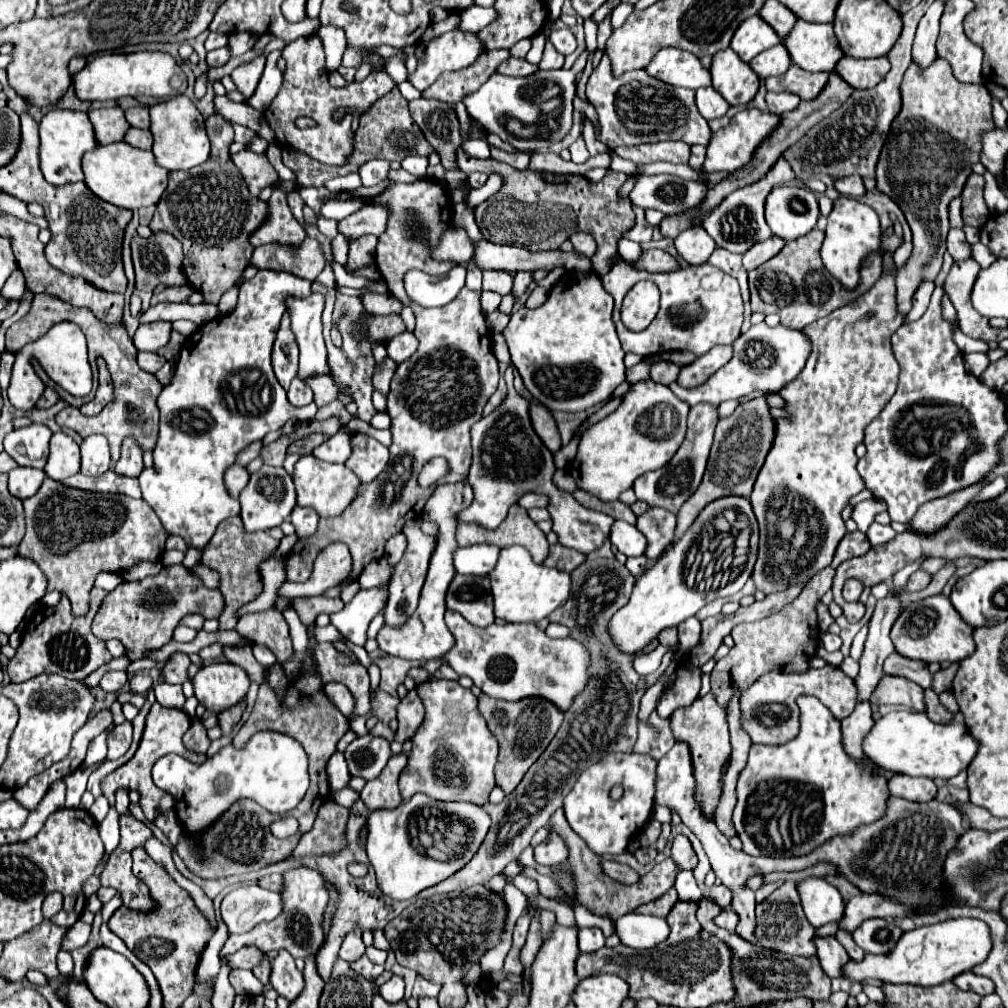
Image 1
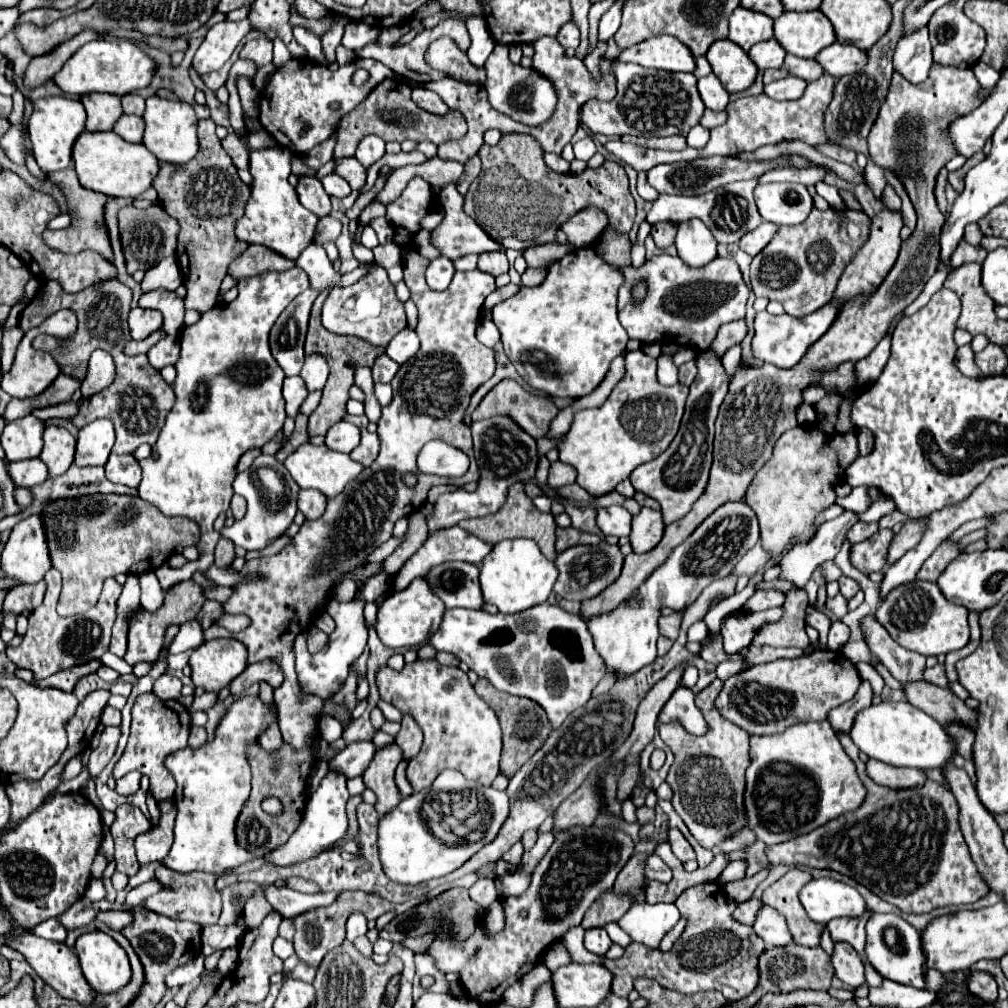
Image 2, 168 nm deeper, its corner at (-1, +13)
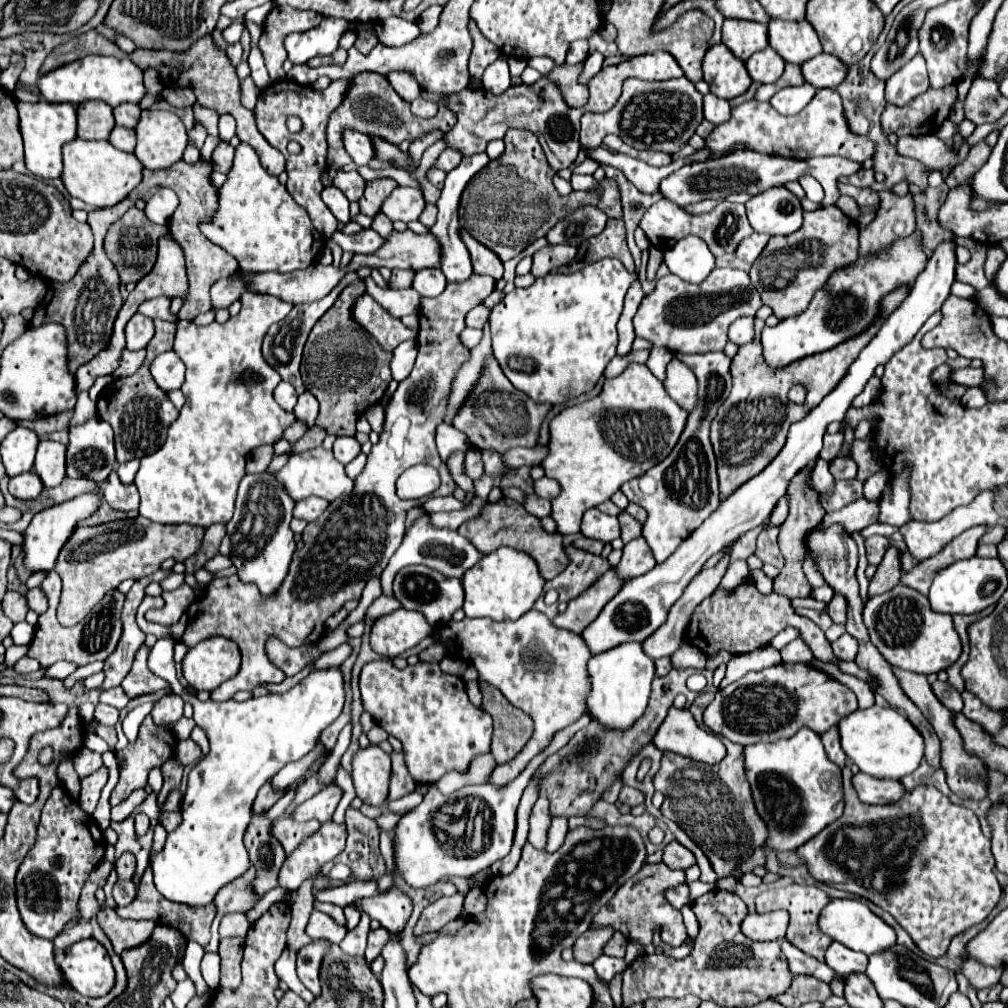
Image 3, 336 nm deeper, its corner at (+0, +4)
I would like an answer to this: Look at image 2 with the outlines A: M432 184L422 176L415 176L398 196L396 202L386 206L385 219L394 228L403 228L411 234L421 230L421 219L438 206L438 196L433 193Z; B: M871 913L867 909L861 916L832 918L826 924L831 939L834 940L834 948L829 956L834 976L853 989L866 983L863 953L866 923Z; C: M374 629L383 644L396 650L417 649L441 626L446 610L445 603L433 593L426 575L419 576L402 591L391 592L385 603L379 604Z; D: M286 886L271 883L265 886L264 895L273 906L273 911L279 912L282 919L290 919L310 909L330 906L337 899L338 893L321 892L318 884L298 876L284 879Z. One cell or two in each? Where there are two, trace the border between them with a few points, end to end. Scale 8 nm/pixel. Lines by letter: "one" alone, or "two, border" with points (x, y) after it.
A: one
B: two, border (834, 942), (844, 940), (862, 956)
C: one
D: two, border (286, 885), (302, 892), (320, 891)

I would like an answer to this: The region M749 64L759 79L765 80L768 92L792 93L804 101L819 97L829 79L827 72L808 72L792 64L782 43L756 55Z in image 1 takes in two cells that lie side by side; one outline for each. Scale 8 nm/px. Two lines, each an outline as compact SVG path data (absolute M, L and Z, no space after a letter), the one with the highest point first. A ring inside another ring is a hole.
M782 43L756 55L749 61L749 64L759 79L764 80L784 75L790 65L793 65L790 55Z
M793 64L784 75L766 78L765 86L768 92L788 92L809 101L819 97L828 79L827 72L808 72Z

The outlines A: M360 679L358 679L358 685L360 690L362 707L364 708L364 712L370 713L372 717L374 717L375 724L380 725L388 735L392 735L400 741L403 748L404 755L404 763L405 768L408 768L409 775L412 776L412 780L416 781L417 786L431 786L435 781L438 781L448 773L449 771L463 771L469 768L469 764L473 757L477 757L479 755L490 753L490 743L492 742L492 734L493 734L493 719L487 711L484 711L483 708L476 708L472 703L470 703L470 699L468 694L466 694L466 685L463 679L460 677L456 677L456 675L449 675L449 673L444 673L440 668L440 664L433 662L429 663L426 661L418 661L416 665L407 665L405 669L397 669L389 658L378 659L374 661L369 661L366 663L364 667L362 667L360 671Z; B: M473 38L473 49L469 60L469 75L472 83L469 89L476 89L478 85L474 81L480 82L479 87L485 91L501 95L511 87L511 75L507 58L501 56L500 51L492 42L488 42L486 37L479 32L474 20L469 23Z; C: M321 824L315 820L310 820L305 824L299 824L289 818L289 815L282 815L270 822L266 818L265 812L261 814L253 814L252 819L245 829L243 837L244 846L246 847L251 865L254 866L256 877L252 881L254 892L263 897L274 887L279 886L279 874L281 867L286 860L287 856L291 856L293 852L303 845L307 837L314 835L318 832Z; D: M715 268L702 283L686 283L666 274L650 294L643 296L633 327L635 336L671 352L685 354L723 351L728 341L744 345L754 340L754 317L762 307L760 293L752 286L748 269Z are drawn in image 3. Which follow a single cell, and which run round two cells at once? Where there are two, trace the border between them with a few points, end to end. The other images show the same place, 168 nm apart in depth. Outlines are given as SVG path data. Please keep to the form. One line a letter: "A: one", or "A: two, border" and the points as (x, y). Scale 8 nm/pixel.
A: one
B: two, border (501, 56), (496, 58), (483, 71), (480, 82)
C: two, border (271, 822), (268, 831), (278, 842), (286, 856)
D: two, border (753, 317), (738, 317), (728, 327), (727, 336), (729, 340)

